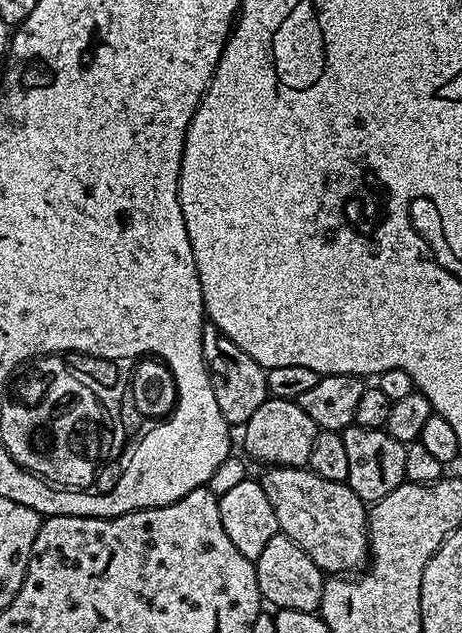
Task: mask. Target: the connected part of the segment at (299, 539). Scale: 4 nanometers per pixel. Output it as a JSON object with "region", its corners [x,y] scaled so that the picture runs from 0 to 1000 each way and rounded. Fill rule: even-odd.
{"region":[[[606,735],[567,742],[565,765],[600,814],[604,842],[634,852],[708,908],[760,908],[799,886],[797,799],[749,763],[695,757],[671,739]]]}

